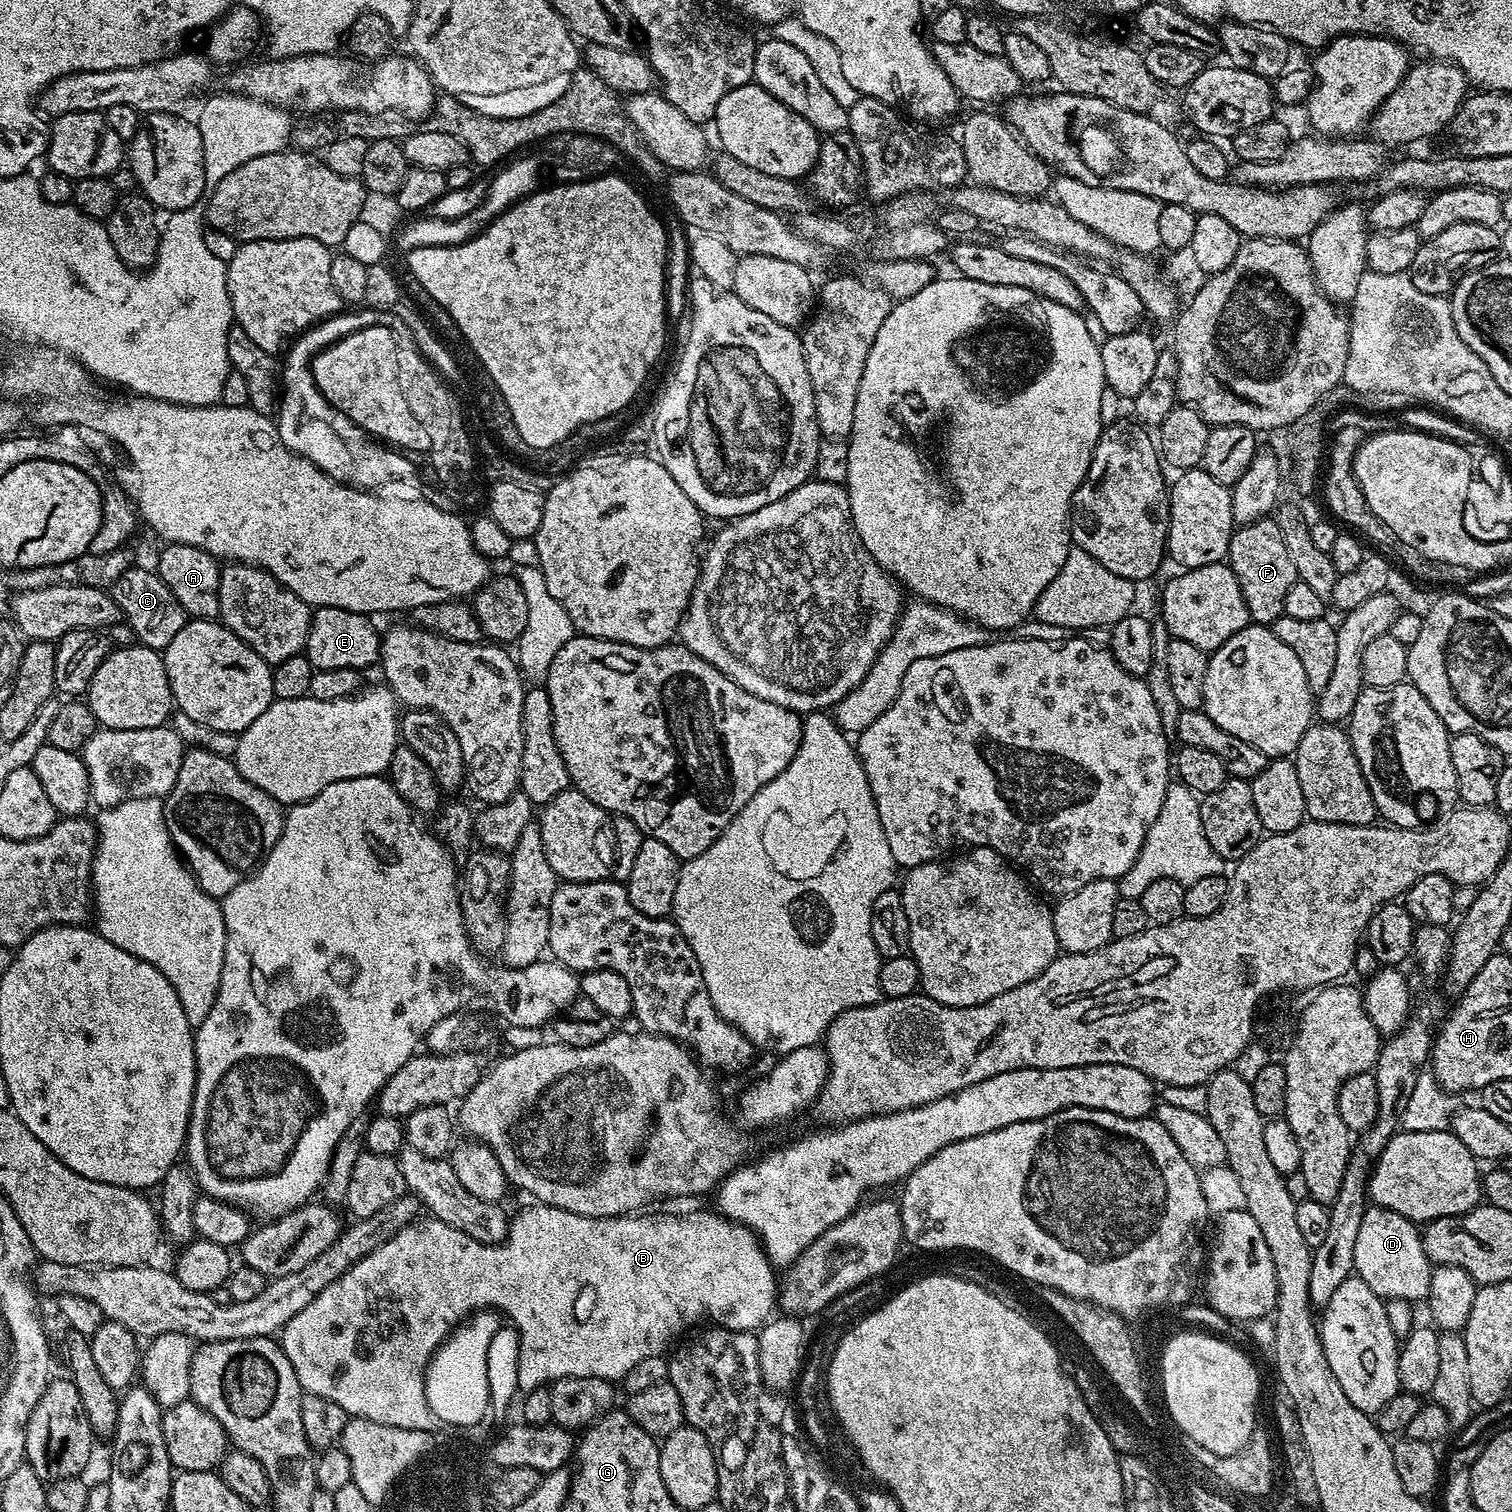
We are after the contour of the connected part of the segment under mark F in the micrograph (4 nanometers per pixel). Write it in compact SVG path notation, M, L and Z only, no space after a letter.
M1265 518L1239 525L1230 538L1226 563L1232 569L1234 578L1238 578L1251 623L1271 626L1284 615L1286 594L1297 578L1294 561L1286 550L1286 542L1282 542L1282 530L1275 519Z

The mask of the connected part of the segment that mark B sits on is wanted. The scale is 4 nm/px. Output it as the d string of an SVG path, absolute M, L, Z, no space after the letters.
M539 1202L529 1203L529 1208L521 1210L517 1216L511 1217L508 1225L508 1237L501 1244L483 1244L474 1238L470 1238L470 1234L462 1234L462 1230L454 1230L454 1226L446 1226L446 1222L434 1220L431 1218L417 1218L408 1224L402 1230L398 1230L398 1234L394 1234L394 1238L390 1238L382 1246L378 1246L378 1250L374 1250L370 1254L366 1254L366 1258L362 1258L354 1266L350 1266L350 1270L346 1270L346 1274L342 1274L342 1278L338 1278L326 1286L324 1290L304 1310L299 1311L294 1318L290 1319L285 1325L282 1335L279 1337L278 1343L284 1349L286 1358L290 1358L290 1366L294 1366L294 1374L298 1374L298 1382L305 1392L310 1394L318 1394L318 1398L330 1398L330 1402L338 1402L338 1406L342 1406L342 1410L346 1410L349 1417L355 1418L361 1416L370 1422L378 1422L386 1426L398 1426L402 1430L425 1430L429 1427L428 1423L433 1423L434 1417L427 1406L426 1390L424 1389L424 1376L427 1374L428 1364L431 1362L437 1348L443 1343L457 1326L462 1325L475 1313L481 1310L495 1310L501 1317L509 1316L512 1319L511 1327L518 1333L519 1345L519 1368L517 1370L517 1382L521 1393L533 1392L535 1388L543 1388L551 1385L553 1380L561 1380L567 1376L577 1376L578 1378L602 1378L613 1382L623 1381L624 1375L645 1358L654 1358L661 1355L665 1350L664 1347L675 1338L676 1332L680 1332L683 1328L691 1326L695 1320L708 1320L713 1325L729 1328L735 1332L756 1332L768 1323L773 1315L772 1307L775 1309L778 1304L778 1276L774 1271L773 1264L768 1261L768 1255L764 1253L764 1248L760 1244L760 1240L756 1237L756 1233L752 1232L744 1224L738 1224L734 1220L727 1220L725 1216L721 1216L719 1211L712 1212L688 1212L685 1216L644 1216L645 1214L629 1214L627 1216L583 1216L582 1214L574 1214L570 1210L562 1210L555 1208L549 1204L541 1204Z

